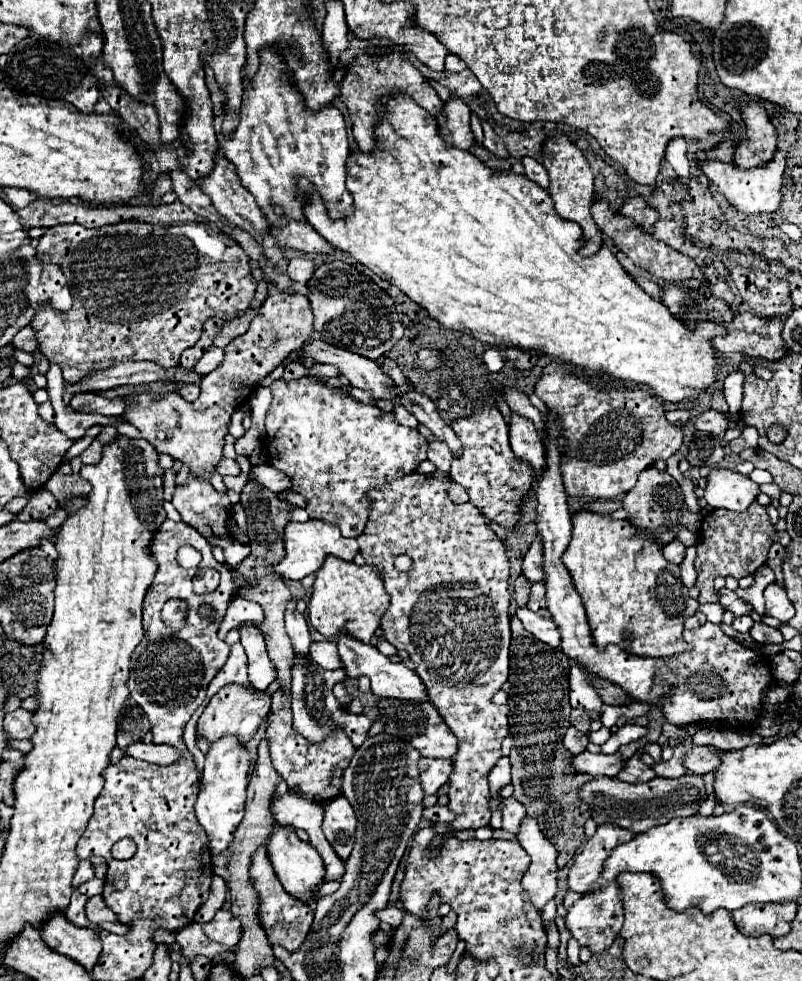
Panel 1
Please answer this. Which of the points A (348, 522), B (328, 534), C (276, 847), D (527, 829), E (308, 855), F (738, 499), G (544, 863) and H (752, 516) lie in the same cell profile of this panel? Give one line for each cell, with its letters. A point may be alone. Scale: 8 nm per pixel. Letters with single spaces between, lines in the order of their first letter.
A
B
C E
D G
F
H

